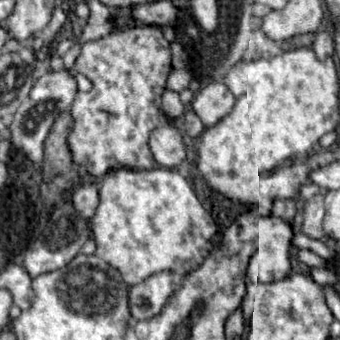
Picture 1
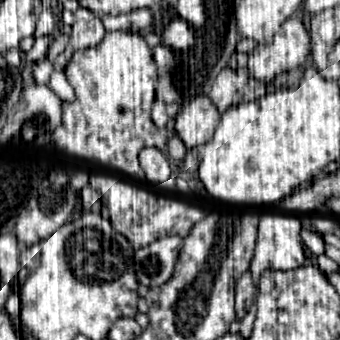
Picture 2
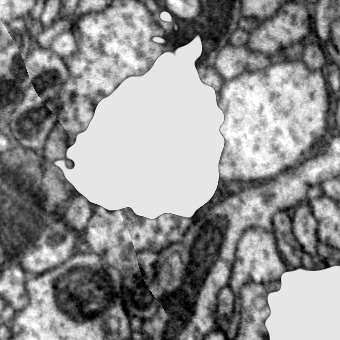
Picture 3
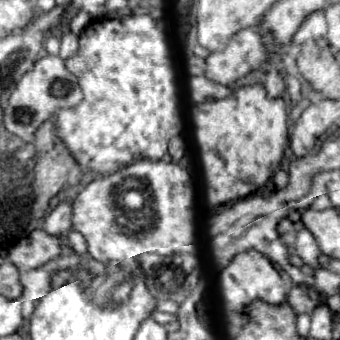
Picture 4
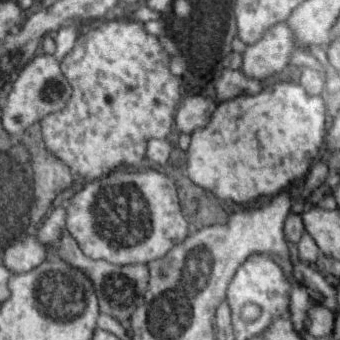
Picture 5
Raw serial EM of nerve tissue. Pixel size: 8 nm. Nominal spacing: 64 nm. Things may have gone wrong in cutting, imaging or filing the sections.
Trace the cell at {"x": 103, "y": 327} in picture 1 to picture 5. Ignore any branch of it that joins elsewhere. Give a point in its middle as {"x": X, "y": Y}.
{"x": 52, "y": 313}

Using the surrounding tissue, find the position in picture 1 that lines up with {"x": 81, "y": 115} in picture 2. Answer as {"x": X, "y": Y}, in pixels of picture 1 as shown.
{"x": 95, "y": 97}

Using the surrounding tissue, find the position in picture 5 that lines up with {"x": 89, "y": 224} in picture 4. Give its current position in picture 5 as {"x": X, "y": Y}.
{"x": 85, "y": 225}

